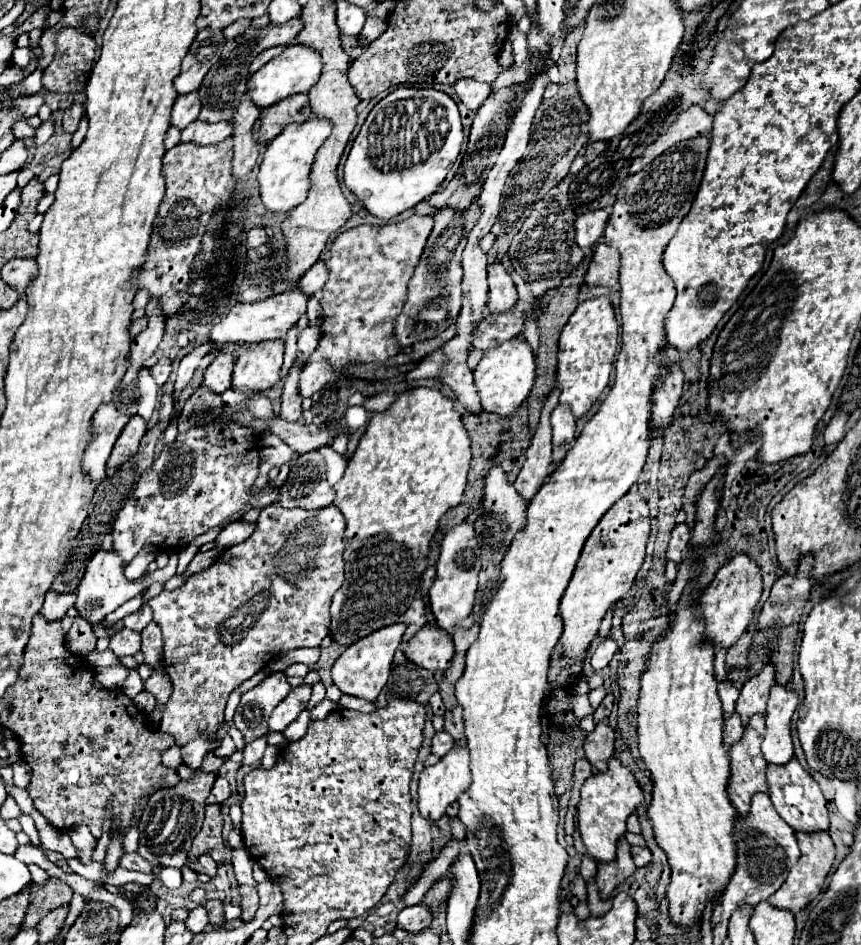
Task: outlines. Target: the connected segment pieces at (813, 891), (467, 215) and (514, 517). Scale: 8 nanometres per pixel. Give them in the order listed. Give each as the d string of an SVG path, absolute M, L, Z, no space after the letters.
M796 832L796 840L800 846L800 860L794 864L794 868L790 870L786 882L782 884L782 888L778 888L778 892L774 892L774 896L770 896L770 904L776 908L788 908L790 912L800 912L810 900L814 900L826 882L826 876L834 864L834 844L828 832Z
M472 204L468 210L442 210L434 214L434 230L426 242L426 248L420 256L418 268L414 270L414 276L408 284L408 300L394 320L394 338L398 340L400 348L412 346L414 342L432 338L440 332L444 332L454 320L458 318L458 312L462 310L462 264L460 256L466 246L468 232L474 228L478 218L478 206Z
M500 466L490 468L490 472L486 474L484 498L482 498L480 510L482 510L482 514L474 522L474 530L478 536L478 544L482 548L482 572L478 574L478 578L480 578L480 590L484 590L484 594L482 594L482 604L484 604L490 598L490 590L494 588L494 584L500 578L500 570L498 570L500 560L504 558L514 534L524 526L524 512L526 512L526 502L516 492L514 484L510 484L510 480L506 480L506 472L502 472Z

